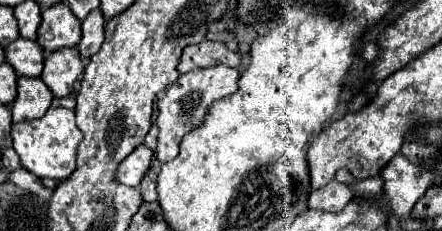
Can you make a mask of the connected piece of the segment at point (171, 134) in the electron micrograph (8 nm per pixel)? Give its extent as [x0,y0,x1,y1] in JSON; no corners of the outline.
[155,65,239,163]

